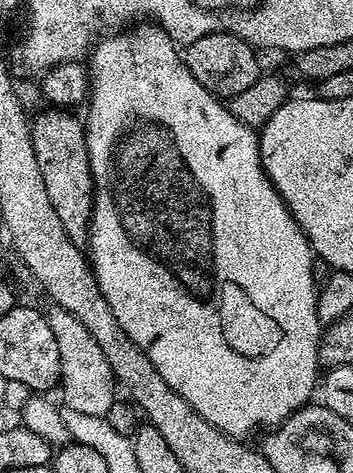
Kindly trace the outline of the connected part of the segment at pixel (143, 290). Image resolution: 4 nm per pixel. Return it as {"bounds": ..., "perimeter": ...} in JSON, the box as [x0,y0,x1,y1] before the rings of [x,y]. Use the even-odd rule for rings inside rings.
{"bounds":[83,24,319,440],"perimeter":[[[137,24],[128,32],[113,32],[108,36],[102,37],[100,41],[94,45],[91,53],[87,58],[87,67],[89,72],[89,95],[87,99],[87,107],[89,106],[89,115],[84,115],[83,125],[85,127],[85,139],[87,140],[87,156],[89,157],[89,170],[93,173],[93,185],[95,193],[93,196],[93,219],[89,221],[89,237],[87,239],[87,257],[93,267],[93,274],[97,278],[99,284],[99,292],[103,292],[103,300],[107,300],[107,304],[111,304],[111,312],[115,312],[115,320],[119,320],[119,324],[123,328],[123,332],[127,332],[127,336],[131,336],[131,340],[135,340],[135,344],[141,349],[151,360],[151,364],[155,364],[155,368],[159,372],[159,376],[163,376],[163,380],[167,380],[167,384],[179,396],[183,396],[183,400],[187,400],[187,404],[191,404],[191,408],[199,416],[203,416],[203,420],[207,420],[207,424],[211,424],[217,430],[222,430],[224,434],[238,440],[248,439],[248,434],[253,434],[256,430],[260,432],[268,431],[270,428],[276,428],[281,423],[288,420],[296,410],[303,409],[304,406],[310,405],[313,389],[319,386],[319,371],[313,366],[297,366],[297,234],[301,231],[299,224],[291,216],[291,212],[287,208],[287,204],[277,194],[277,189],[273,187],[273,181],[269,179],[265,173],[263,164],[261,163],[261,143],[259,134],[254,127],[243,124],[239,120],[235,120],[235,116],[229,111],[228,105],[222,99],[216,98],[207,88],[203,88],[203,84],[199,84],[199,80],[195,80],[195,76],[191,76],[191,72],[185,66],[185,60],[182,51],[179,49],[178,43],[166,30],[162,30],[156,24]],[[201,192],[209,192],[209,202],[213,204],[211,208],[217,212],[215,218],[217,222],[213,222],[215,226],[215,242],[223,242],[221,246],[213,246],[209,242],[209,238],[197,238],[195,234],[201,234],[199,230],[205,230],[209,226],[209,222],[203,222],[203,214],[201,210],[193,210],[193,208],[201,208]]]}

